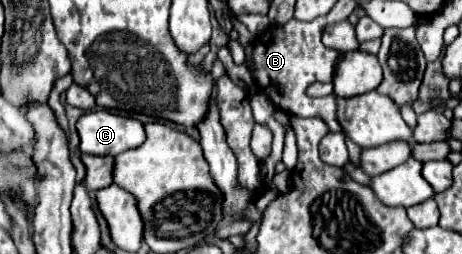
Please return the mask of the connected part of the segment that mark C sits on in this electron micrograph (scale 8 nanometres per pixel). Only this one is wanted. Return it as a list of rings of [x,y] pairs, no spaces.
[[[106,110],[84,112],[76,128],[80,134],[80,152],[94,156],[118,156],[146,140],[144,126],[138,120]]]

